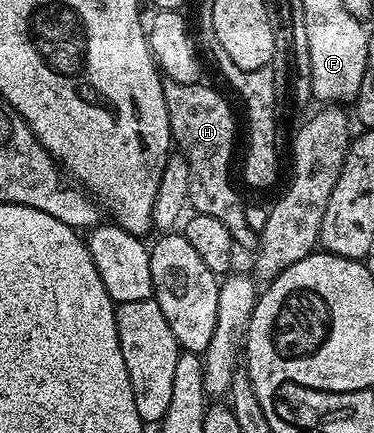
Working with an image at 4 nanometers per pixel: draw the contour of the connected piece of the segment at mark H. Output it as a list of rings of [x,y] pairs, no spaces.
[[[166,77],[161,82],[174,143],[189,166],[188,203],[196,213],[215,216],[226,224],[227,230],[232,234],[234,245],[253,254],[260,246],[260,233],[248,227],[245,200],[242,200],[229,180],[237,122],[226,98],[206,84],[179,84]]]

